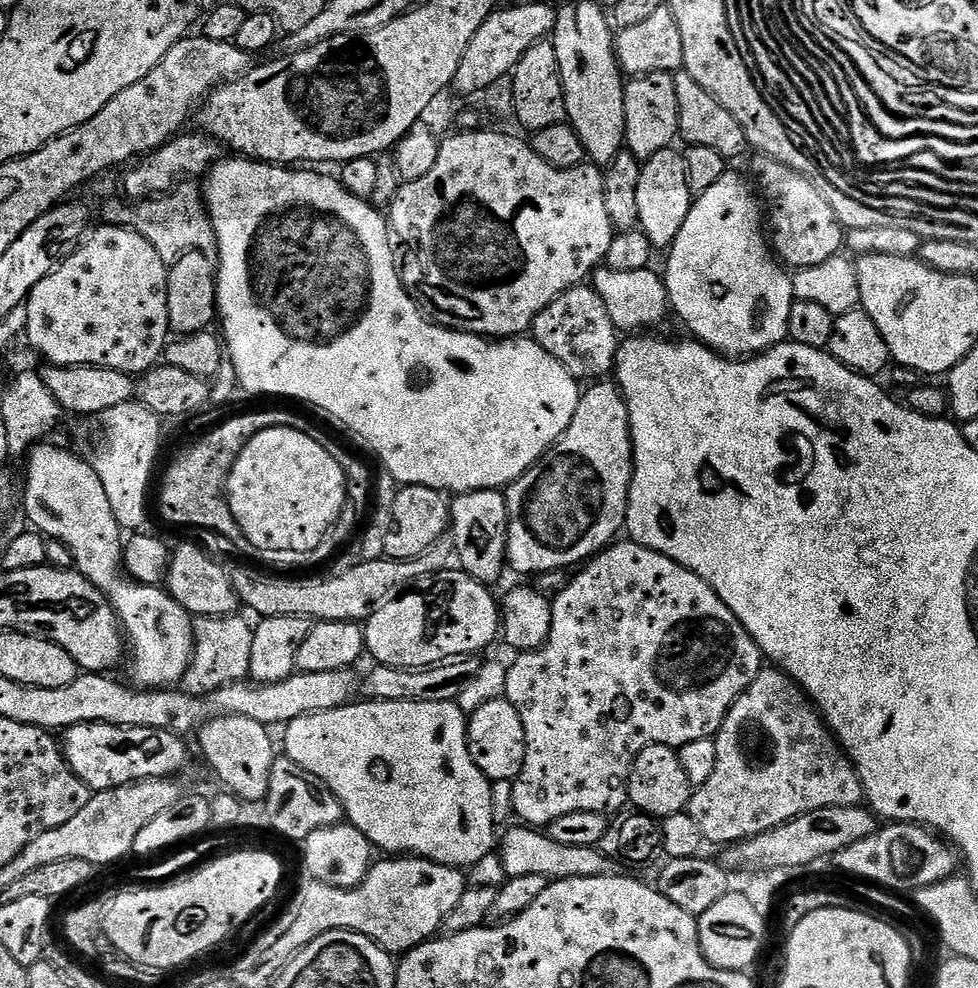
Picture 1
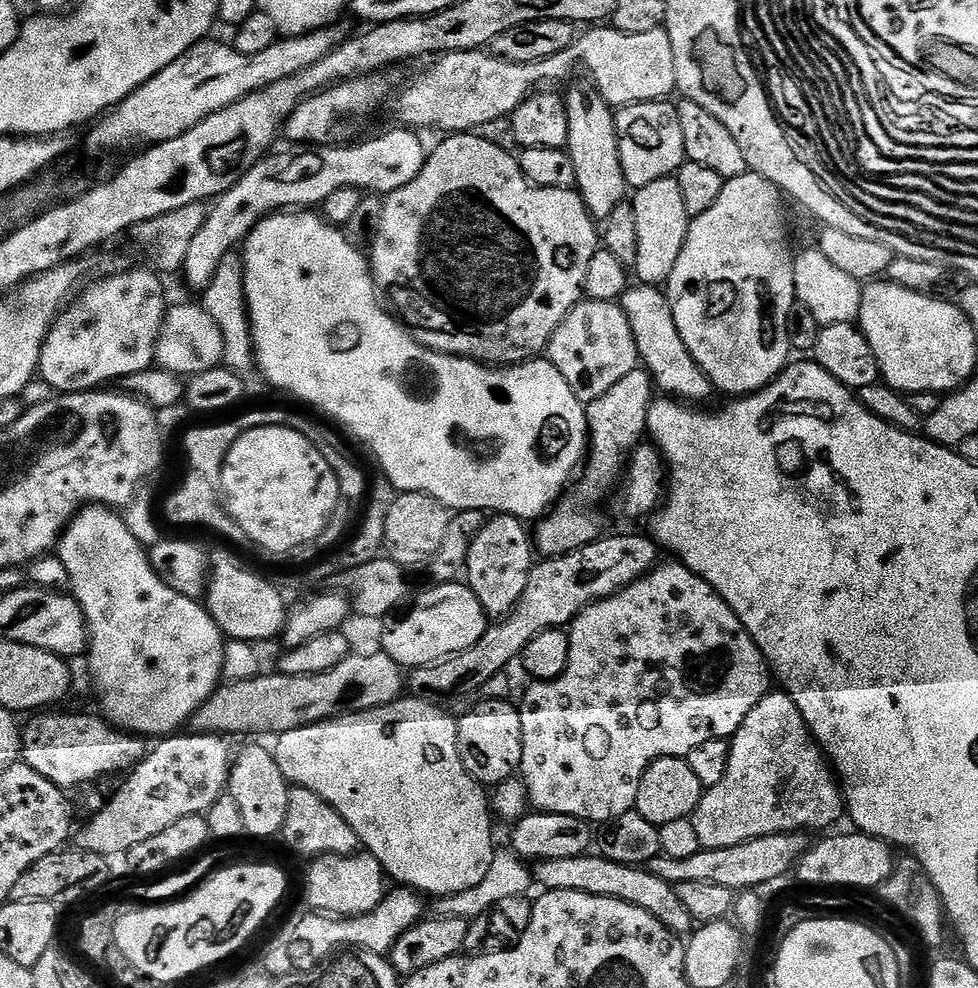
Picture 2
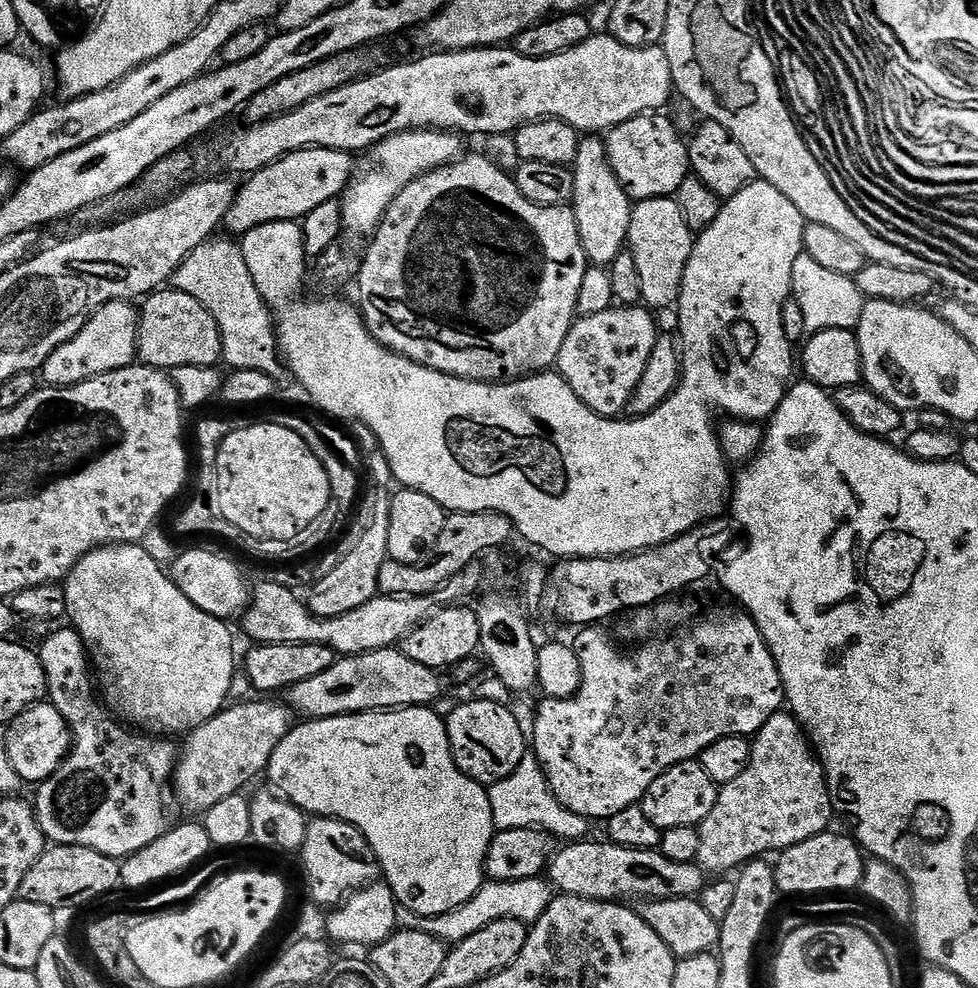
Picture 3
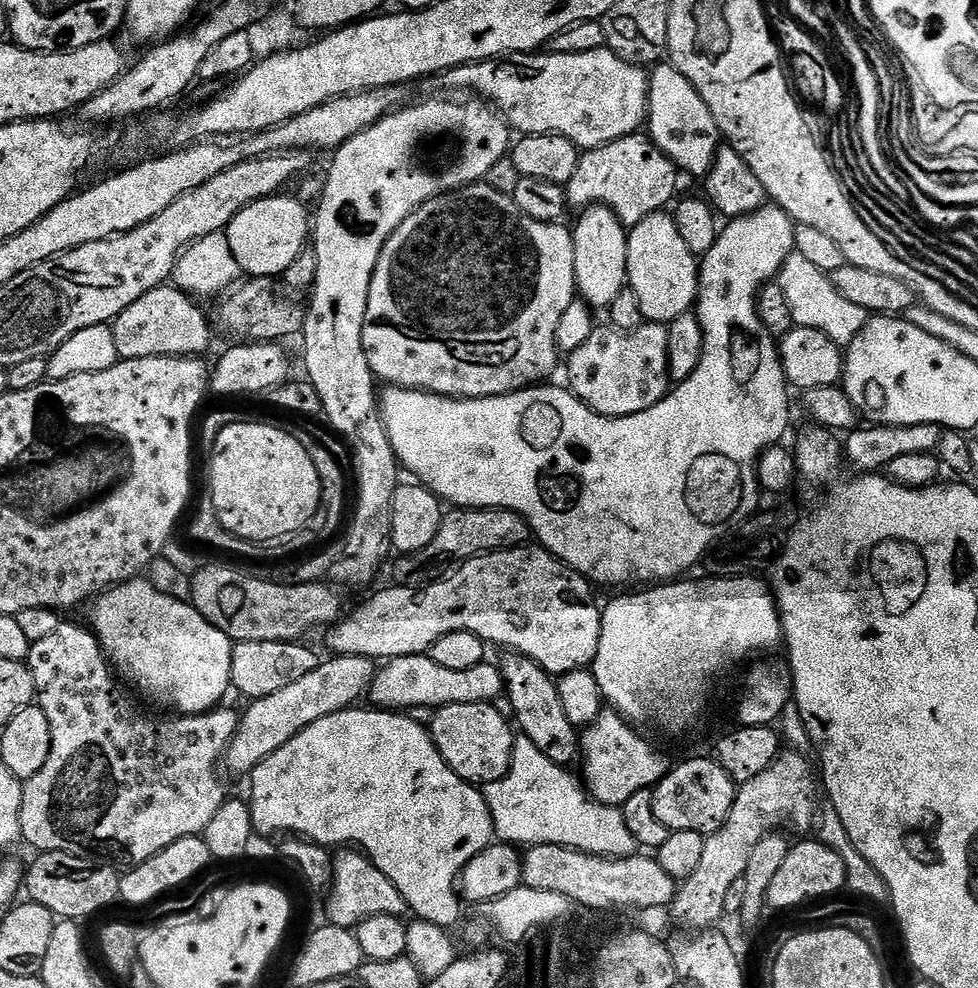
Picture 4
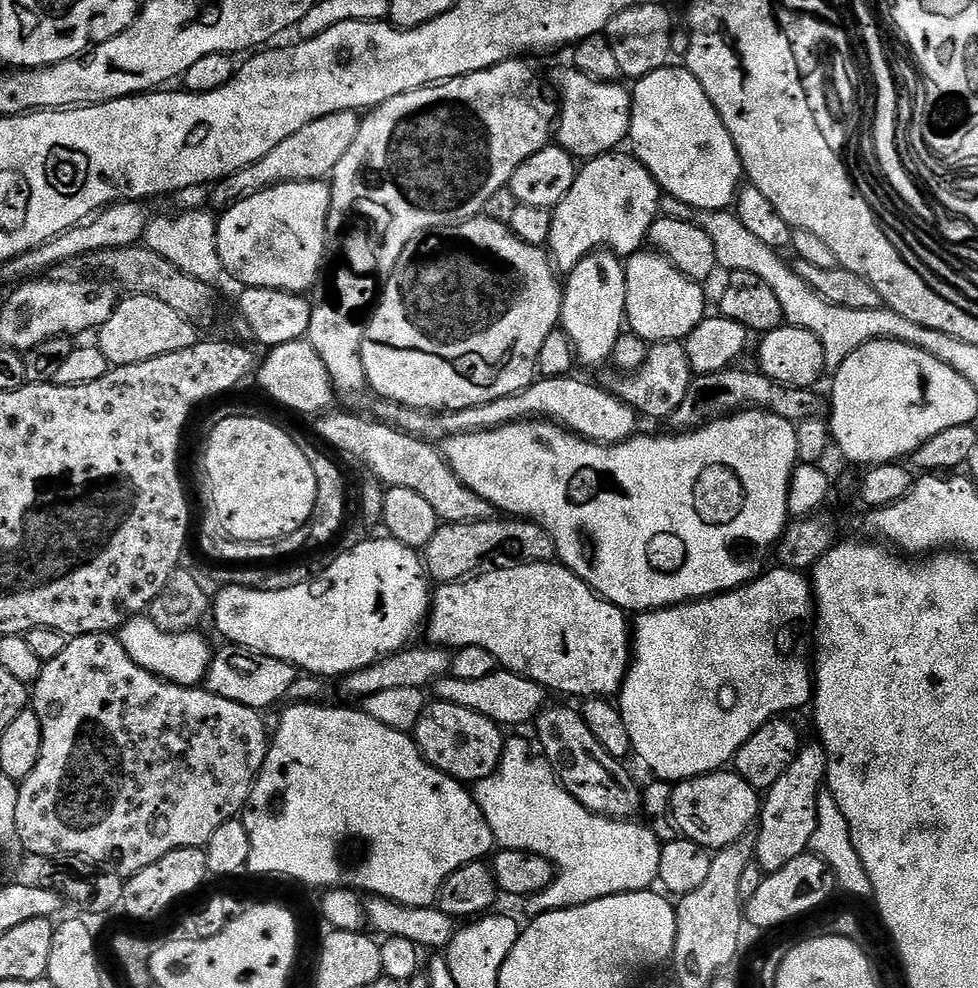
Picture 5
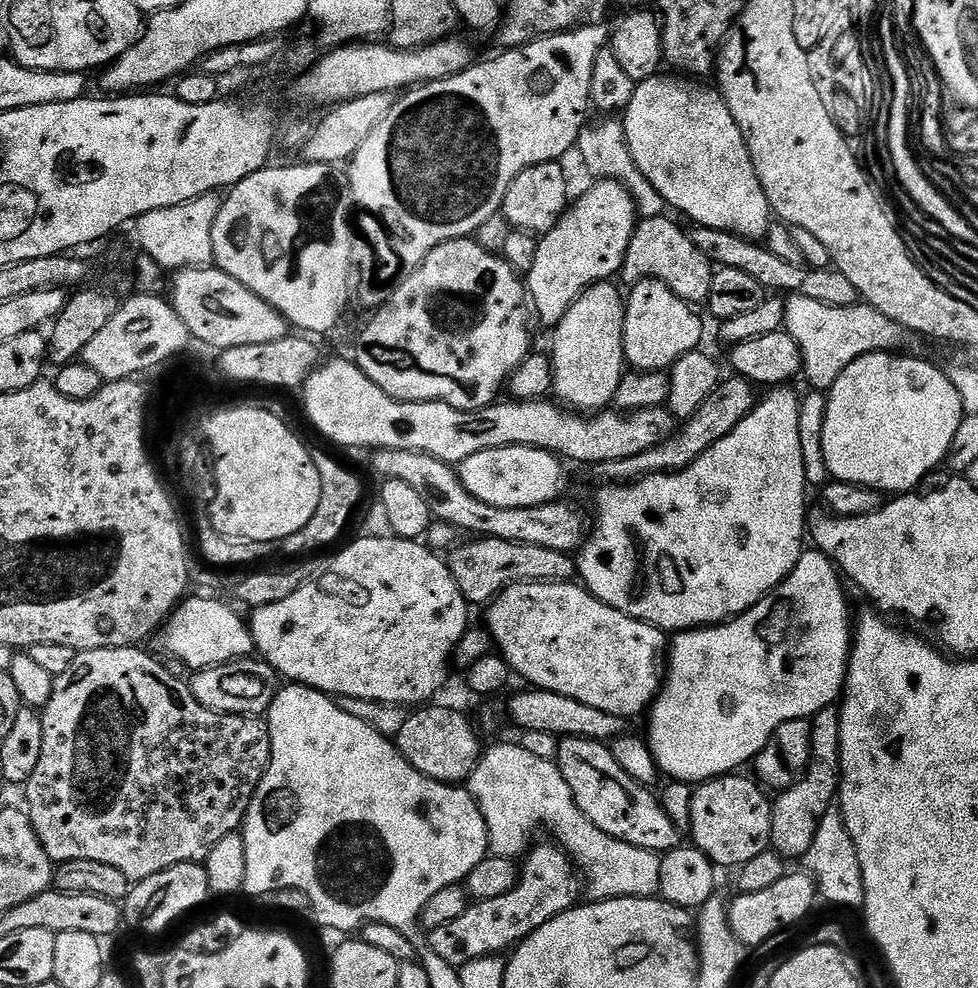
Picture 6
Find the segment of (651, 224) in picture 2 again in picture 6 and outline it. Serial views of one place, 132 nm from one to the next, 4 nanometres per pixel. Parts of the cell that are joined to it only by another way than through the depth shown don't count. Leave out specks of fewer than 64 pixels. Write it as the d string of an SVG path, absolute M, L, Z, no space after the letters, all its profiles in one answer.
M644 278L635 285L624 306L624 358L637 372L663 373L678 358L701 347L704 324L696 317L697 309L673 295L658 280Z

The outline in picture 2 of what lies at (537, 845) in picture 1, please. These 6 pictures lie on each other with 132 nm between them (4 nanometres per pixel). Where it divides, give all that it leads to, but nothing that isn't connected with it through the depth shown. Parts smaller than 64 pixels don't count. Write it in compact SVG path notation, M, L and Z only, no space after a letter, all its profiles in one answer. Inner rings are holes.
M585 854L578 858L554 858L542 860L535 865L534 880L541 889L578 890L582 894L595 896L613 896L622 902L630 902L630 906L638 906L646 910L646 914L654 914L662 926L666 926L676 936L687 937L693 931L694 921L690 910L678 899L675 887L670 882L658 878L647 867L634 864L610 862L599 854ZM593 855L593 856L592 856Z

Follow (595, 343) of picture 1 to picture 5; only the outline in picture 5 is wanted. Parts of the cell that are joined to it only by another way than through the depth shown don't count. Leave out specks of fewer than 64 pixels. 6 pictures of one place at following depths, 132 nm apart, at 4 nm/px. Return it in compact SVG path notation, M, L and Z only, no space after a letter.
M671 340L665 344L653 344L648 349L648 356L633 374L624 374L610 384L611 391L615 392L632 408L635 408L641 417L653 416L654 419L663 421L672 416L678 406L682 406L682 398L690 390L694 373L690 360L686 358L683 343Z

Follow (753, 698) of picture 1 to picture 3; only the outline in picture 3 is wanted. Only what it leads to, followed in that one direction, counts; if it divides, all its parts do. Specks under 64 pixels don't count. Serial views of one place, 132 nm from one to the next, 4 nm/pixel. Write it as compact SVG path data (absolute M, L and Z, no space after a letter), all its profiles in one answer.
M781 710L775 712L770 722L766 722L766 726L762 726L762 730L756 733L746 770L742 770L742 774L738 774L734 782L720 788L718 798L714 802L714 810L710 810L710 814L706 814L706 818L698 826L700 837L695 863L699 864L705 873L728 874L747 864L749 860L767 857L767 852L779 854L790 846L798 846L798 842L806 842L829 831L831 824L828 823L831 820L834 820L834 813L824 768L795 716Z

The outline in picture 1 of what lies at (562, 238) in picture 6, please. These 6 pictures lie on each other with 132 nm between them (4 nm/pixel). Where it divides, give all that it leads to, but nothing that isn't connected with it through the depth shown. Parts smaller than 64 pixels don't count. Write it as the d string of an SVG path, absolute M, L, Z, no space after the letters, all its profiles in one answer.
M651 72L645 76L631 77L624 86L624 109L624 143L627 151L634 153L641 162L658 154L658 150L673 147L680 134L678 94L674 94L673 73Z

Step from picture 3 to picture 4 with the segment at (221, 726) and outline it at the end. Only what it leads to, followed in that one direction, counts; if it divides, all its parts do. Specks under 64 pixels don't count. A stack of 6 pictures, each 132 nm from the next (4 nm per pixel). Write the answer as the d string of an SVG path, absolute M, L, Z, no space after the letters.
M333 655L328 659L332 660L325 659L314 670L310 670L310 674L305 674L300 681L293 682L290 686L286 686L283 690L278 690L266 698L253 700L247 705L248 709L243 709L240 718L240 730L232 739L232 745L226 753L227 771L229 768L232 772L251 774L262 761L270 758L270 754L274 754L274 750L286 746L286 742L290 742L290 738L294 738L294 734L306 730L306 726L310 726L335 712L345 712L347 708L359 705L367 697L368 687L374 682L378 671L377 661L365 656Z

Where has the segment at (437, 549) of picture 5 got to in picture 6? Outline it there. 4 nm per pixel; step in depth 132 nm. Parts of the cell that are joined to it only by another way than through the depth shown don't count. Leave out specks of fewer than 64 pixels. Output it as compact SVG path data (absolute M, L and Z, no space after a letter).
M472 538L469 541L469 544L457 543L456 547L447 553L446 559L454 582L458 582L458 590L462 590L464 599L472 606L487 605L513 582L529 580L568 582L578 572L575 559L569 553L548 550L546 546L530 546L487 538Z

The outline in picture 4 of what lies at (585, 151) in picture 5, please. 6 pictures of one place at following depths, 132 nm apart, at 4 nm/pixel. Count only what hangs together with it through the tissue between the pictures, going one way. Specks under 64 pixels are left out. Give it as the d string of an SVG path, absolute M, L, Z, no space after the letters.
M607 46L582 54L552 52L548 56L540 55L544 54L517 52L449 68L439 77L440 84L444 88L461 88L464 91L461 93L475 94L479 99L491 102L517 133L533 136L555 132L558 136L570 138L570 142L574 142L581 150L601 148L603 144L641 131L648 115L650 79L649 73L641 65L618 58L618 54L614 54Z

